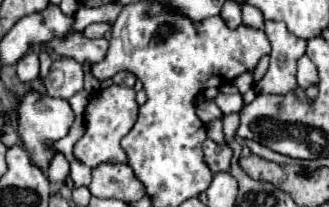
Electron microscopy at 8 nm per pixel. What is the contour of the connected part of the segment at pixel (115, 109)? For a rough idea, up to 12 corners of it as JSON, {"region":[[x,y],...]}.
{"region":[[135,91],[91,93],[73,155],[89,167],[127,163],[135,125]]}

